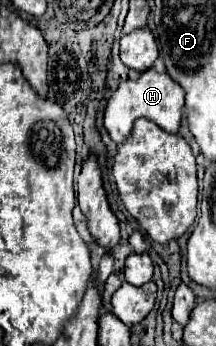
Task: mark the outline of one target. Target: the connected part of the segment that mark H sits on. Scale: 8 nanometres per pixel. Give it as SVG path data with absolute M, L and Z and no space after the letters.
M150 67L150 69L142 71L138 79L126 79L118 85L114 95L106 103L104 127L108 129L110 137L116 143L126 139L126 135L132 129L134 119L138 119L138 117L148 117L150 121L154 121L156 125L166 129L168 133L176 133L180 127L182 107L184 107L184 89L180 89L176 85L176 81L172 77L168 77L168 73L158 73L158 71L154 71L154 67Z

